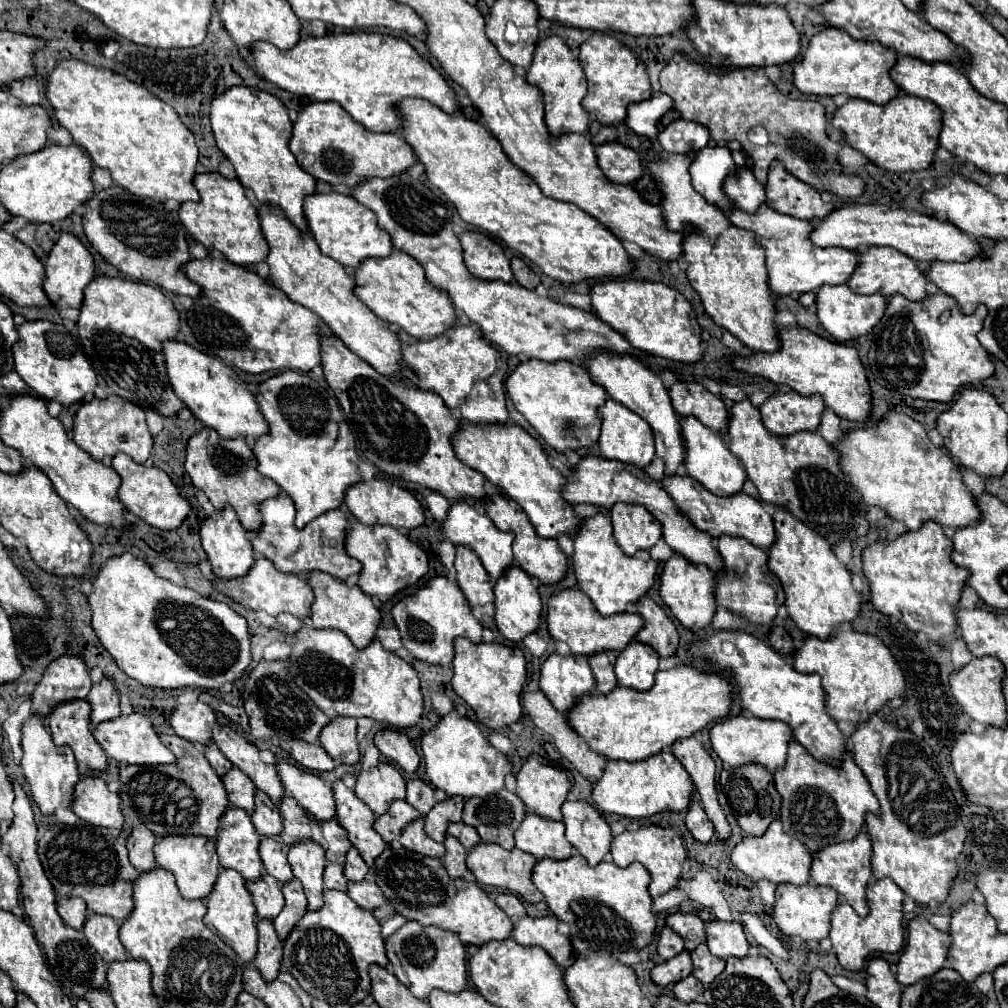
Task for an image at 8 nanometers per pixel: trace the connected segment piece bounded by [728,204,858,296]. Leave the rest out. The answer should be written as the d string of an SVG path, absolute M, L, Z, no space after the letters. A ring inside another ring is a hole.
M762 204L754 214L734 210L730 222L738 228L750 230L756 234L756 240L766 252L766 268L770 276L770 290L780 296L788 296L792 292L808 292L818 290L824 284L846 284L858 266L858 252L846 248L818 248L810 240L810 232L814 224L808 220L800 220L788 214L778 214L770 206Z

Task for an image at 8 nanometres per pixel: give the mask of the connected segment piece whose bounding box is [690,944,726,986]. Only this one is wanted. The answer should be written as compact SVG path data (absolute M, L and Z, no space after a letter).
M700 944L696 950L690 952L690 956L692 956L692 960L694 960L694 970L692 970L692 974L694 974L704 986L712 984L714 978L724 972L726 962L724 962L722 958L712 956L706 944Z

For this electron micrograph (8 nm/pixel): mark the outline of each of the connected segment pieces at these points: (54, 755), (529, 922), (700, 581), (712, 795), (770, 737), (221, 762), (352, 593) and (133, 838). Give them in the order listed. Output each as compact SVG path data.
M30 716L22 726L22 750L24 750L22 768L24 768L26 780L30 784L32 800L38 804L42 814L52 816L56 812L56 808L60 808L60 806L70 808L72 798L74 798L74 794L72 794L74 786L80 780L72 750L54 746L52 736L50 736L44 720L38 718L38 716Z
M524 916L514 928L514 940L522 946L544 948L558 966L568 968L574 962L574 950L570 938L558 932L558 920L554 916L530 918Z
M674 554L670 560L666 560L660 580L662 580L660 598L672 610L672 614L680 620L680 624L684 628L706 630L706 628L712 626L712 618L716 614L716 608L718 608L716 598L714 598L716 580L714 580L714 574L706 566L690 564L684 556Z
M682 738L672 744L672 754L682 762L682 766L688 770L696 792L700 794L702 808L706 810L708 818L714 824L716 840L724 842L732 836L732 828L718 804L716 796L716 772L714 772L714 760L710 754L702 748L702 744L696 738Z
M732 716L730 720L722 720L714 724L710 730L710 742L714 752L728 766L744 766L744 764L760 764L768 772L774 772L786 764L788 744L794 740L794 732L788 724L780 720L762 720L754 716Z
M214 742L206 746L206 758L208 758L208 762L212 764L212 768L218 770L218 776L224 776L224 774L232 768L230 760L228 760L228 758L226 758L218 748L216 748Z
M312 572L310 586L314 590L316 602L312 604L312 626L314 628L330 628L344 632L356 648L366 648L370 640L376 638L376 630L380 626L380 610L374 606L372 598L364 594L358 586L348 586L346 582L332 580L330 574Z
M138 826L132 830L132 834L126 842L126 848L130 852L130 862L140 872L150 872L150 870L158 868L158 864L154 860L154 852L152 852L154 840L156 840L156 836L148 828Z

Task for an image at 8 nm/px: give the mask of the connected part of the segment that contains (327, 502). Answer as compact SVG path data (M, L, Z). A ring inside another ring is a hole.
M288 370L288 372L282 372L278 376L262 382L260 390L256 394L256 400L260 404L264 418L270 424L270 432L266 436L262 436L256 442L256 446L252 448L256 458L258 458L258 472L272 478L294 500L294 504L296 504L296 526L304 528L310 520L318 518L320 514L334 510L334 508L340 508L346 490L350 486L354 486L356 482L360 482L362 476L358 472L358 454L356 454L356 446L354 446L354 436L352 436L352 432L350 432L350 428L344 420L342 408L340 408L338 400L334 398L332 390L318 386L318 382L308 378L306 374ZM300 398L304 398L308 402L308 406L306 406L306 402L300 402L304 412L308 410L308 416L306 414L298 416L298 414L294 414L286 408L286 404L294 404L294 402L288 402L288 400L300 400Z

